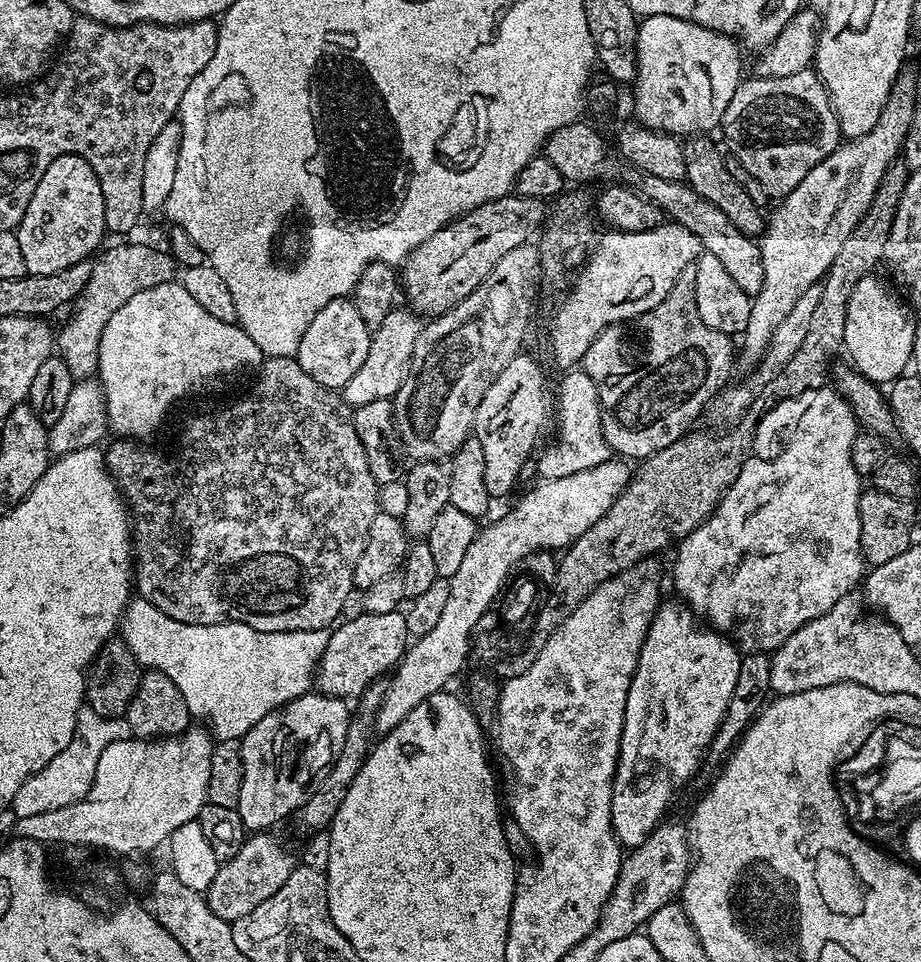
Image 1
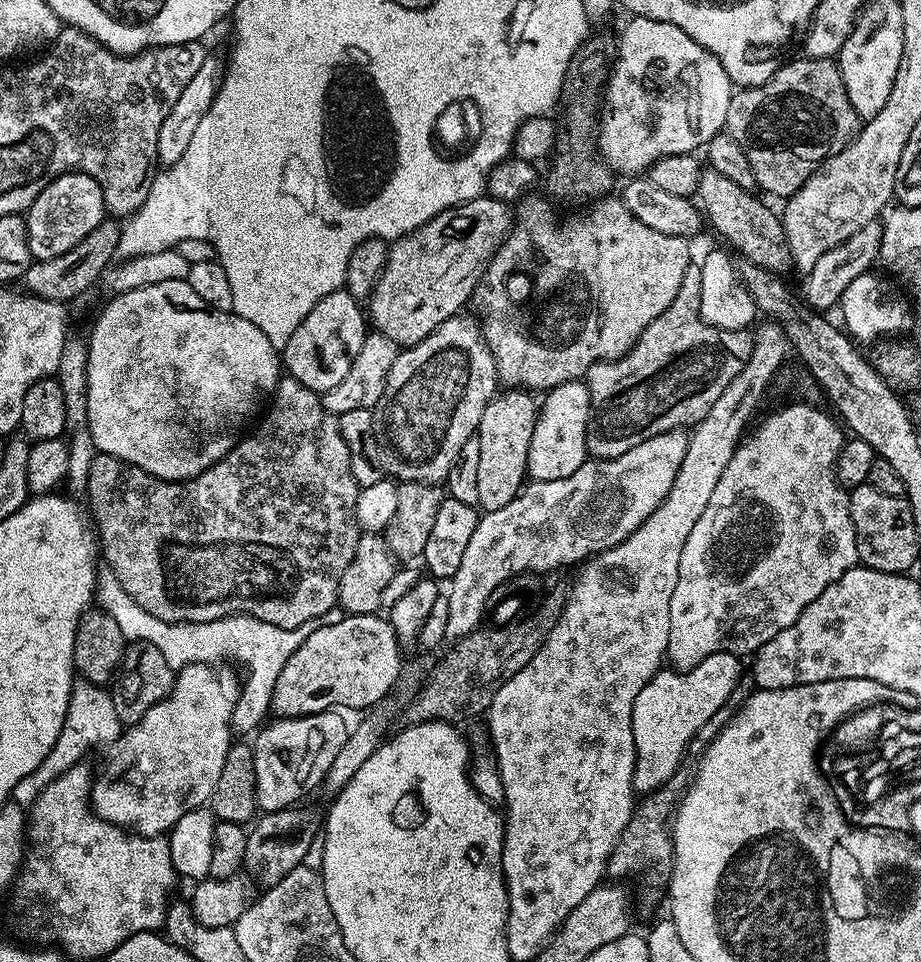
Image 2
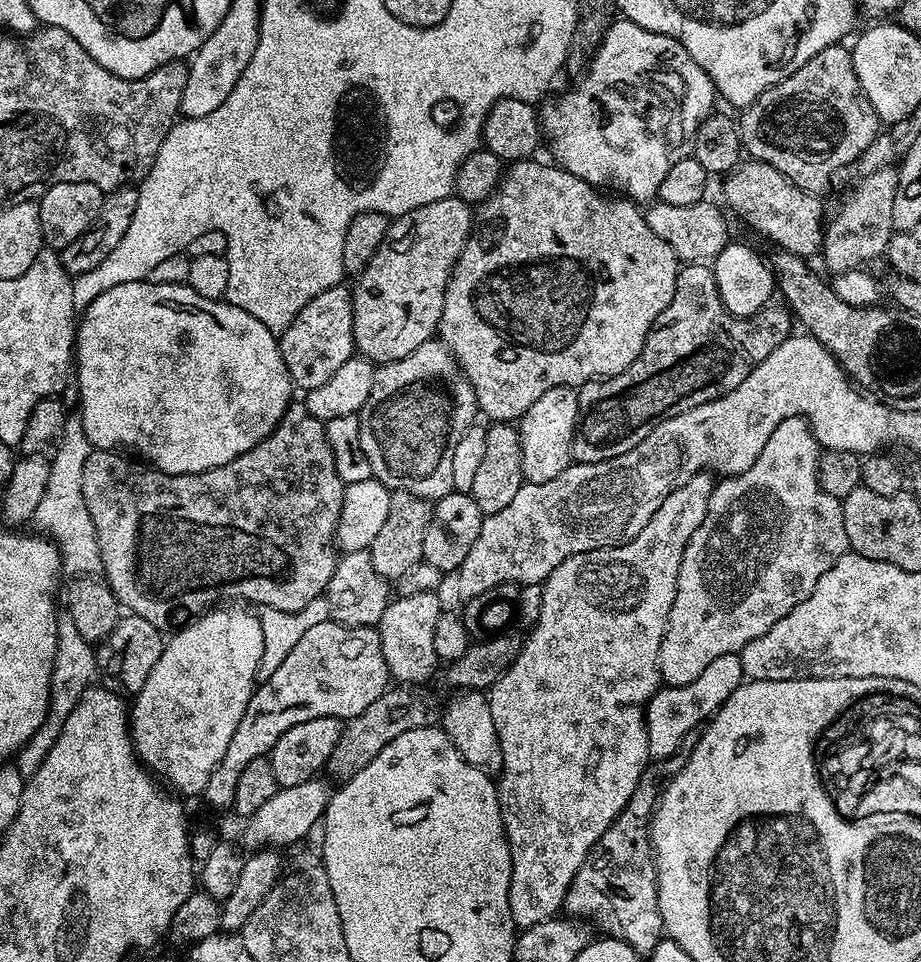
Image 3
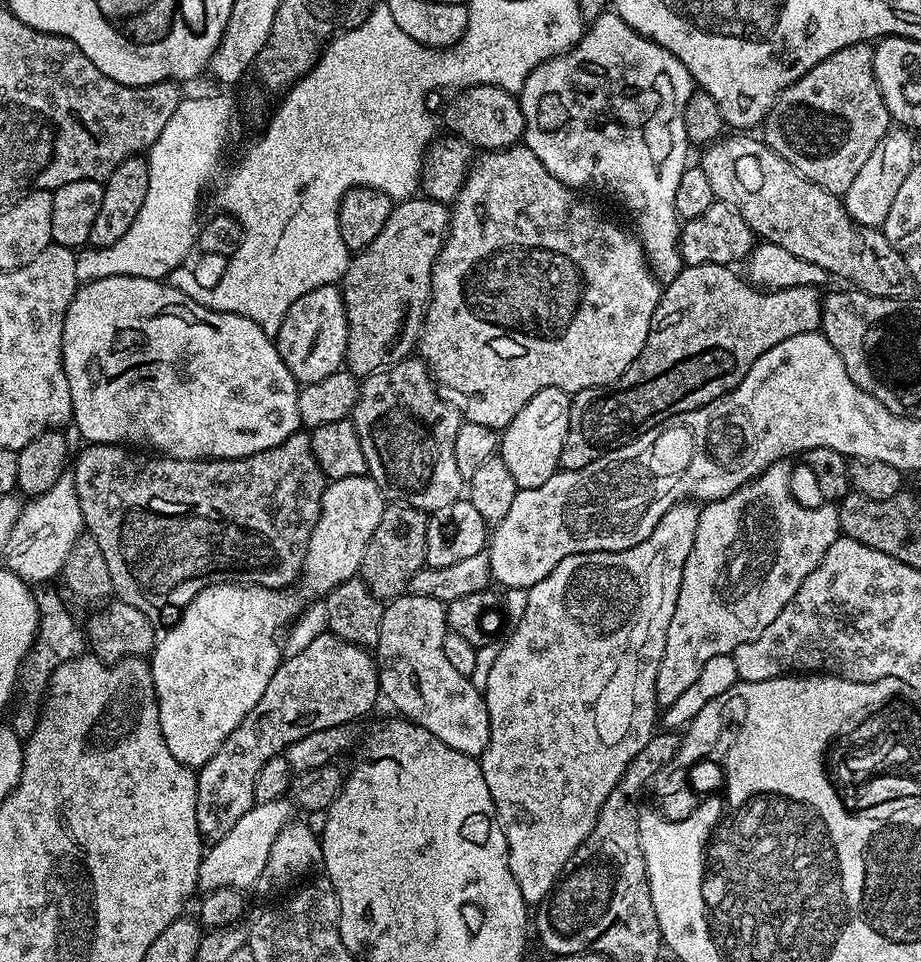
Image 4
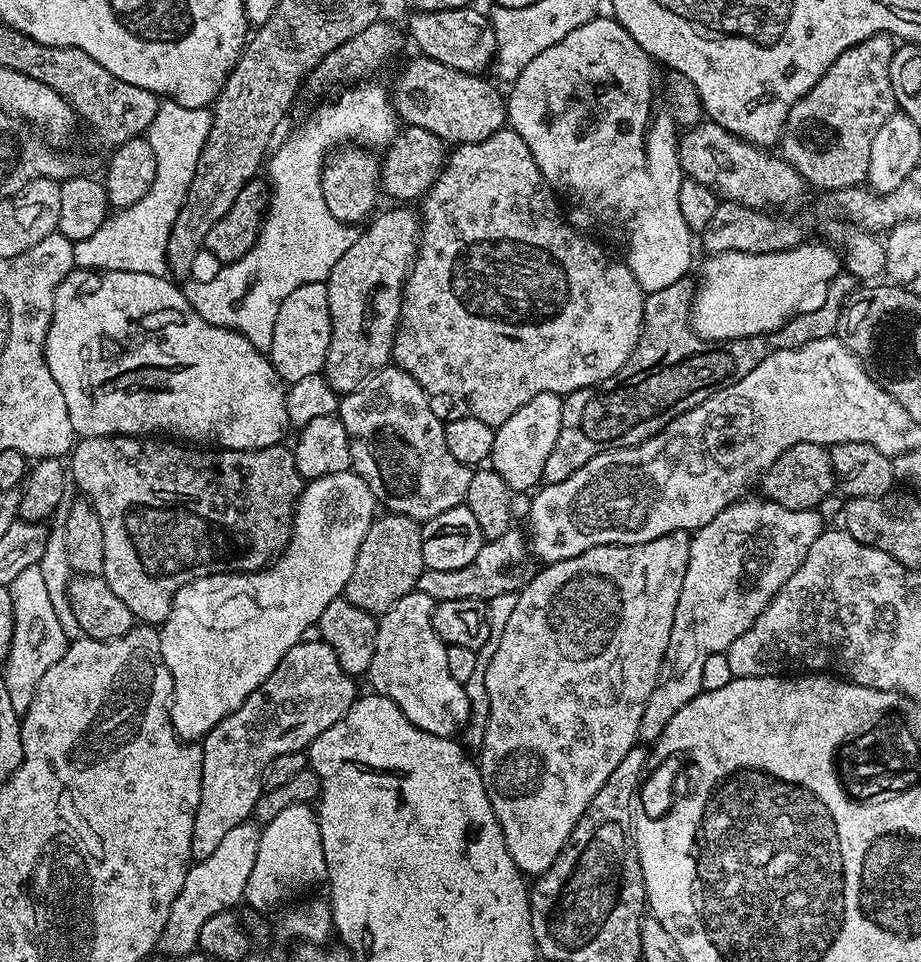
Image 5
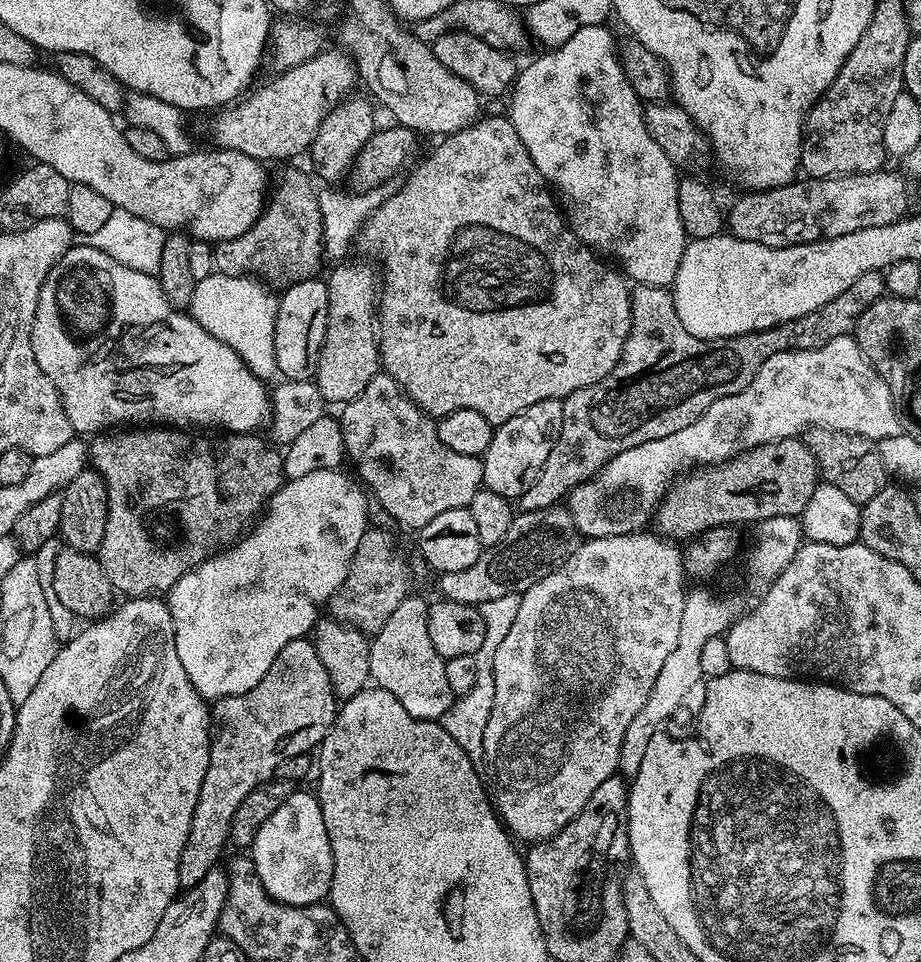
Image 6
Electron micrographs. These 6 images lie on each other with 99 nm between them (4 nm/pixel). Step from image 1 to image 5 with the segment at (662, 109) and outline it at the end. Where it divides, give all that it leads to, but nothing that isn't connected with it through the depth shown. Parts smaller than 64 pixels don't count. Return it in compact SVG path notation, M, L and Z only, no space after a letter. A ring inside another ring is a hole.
M600 14L596 19L578 26L578 30L570 30L570 34L566 34L562 42L554 42L550 50L542 50L542 54L538 54L538 58L534 58L534 62L527 64L522 74L511 81L509 88L512 89L506 92L507 123L519 134L522 142L530 146L530 154L534 154L534 162L538 162L538 170L542 170L548 185L561 197L564 195L568 199L569 206L573 208L572 216L570 212L571 223L585 234L595 234L601 241L609 240L614 247L620 248L619 255L624 260L632 256L632 248L672 248L672 232L684 232L686 226L682 210L678 207L678 186L682 179L680 159L675 148L678 143L678 125L671 118L656 120L656 68L657 61L648 56L646 50L634 42L634 38L630 38L630 34L615 18Z

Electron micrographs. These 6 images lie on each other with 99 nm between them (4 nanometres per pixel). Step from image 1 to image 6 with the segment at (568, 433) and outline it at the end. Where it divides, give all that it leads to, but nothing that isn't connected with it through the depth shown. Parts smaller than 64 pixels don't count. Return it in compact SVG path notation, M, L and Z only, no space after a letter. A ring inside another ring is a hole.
M543 400L534 402L534 406L526 406L514 418L505 424L495 425L490 446L484 461L483 487L494 490L494 494L502 494L506 499L516 502L520 495L530 490L534 478L542 474L542 466L546 466L546 458L550 458L550 450L560 437L564 406L559 400Z

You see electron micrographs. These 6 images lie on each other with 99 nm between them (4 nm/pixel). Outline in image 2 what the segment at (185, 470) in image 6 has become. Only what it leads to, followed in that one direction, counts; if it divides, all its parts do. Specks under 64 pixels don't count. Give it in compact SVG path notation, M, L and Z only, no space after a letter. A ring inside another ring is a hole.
M291 378L281 379L267 408L268 413L265 414L260 429L253 436L248 436L245 440L237 439L225 459L210 466L193 480L159 480L157 476L146 474L146 470L122 462L105 452L96 452L89 462L87 511L98 537L103 563L104 560L108 563L107 571L122 586L122 590L126 590L126 594L130 594L130 598L134 598L134 602L138 602L142 610L154 614L154 618L175 624L197 624L237 612L270 622L272 626L301 628L303 624L319 621L324 618L319 616L324 616L332 607L337 607L338 582L342 582L342 574L354 558L354 550L362 531L356 522L356 503L361 487L350 470L350 450L342 438L340 421L324 409L323 399L317 393Z

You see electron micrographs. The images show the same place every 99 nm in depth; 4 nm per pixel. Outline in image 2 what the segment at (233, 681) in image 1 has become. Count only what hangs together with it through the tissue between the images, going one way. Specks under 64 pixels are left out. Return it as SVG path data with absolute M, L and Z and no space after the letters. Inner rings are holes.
M111 574L99 577L98 587L94 593L95 603L99 611L114 618L118 630L122 630L125 641L135 642L141 640L150 646L155 646L158 654L170 662L174 670L179 670L186 664L219 665L219 660L237 660L248 667L248 676L256 683L256 696L236 696L232 705L232 727L237 733L255 733L265 723L272 706L274 686L278 682L278 674L282 674L282 666L302 646L302 642L312 633L312 624L303 624L301 628L283 628L272 626L247 614L233 614L223 616L210 622L197 624L175 624L162 622L162 618L154 618L147 610L142 610L126 590L115 580Z

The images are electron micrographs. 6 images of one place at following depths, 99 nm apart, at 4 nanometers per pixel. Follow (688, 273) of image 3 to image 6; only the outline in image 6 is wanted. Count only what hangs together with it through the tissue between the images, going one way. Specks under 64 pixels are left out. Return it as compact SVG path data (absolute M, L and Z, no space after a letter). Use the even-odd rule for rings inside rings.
M879 271L867 272L850 286L850 290L842 290L838 298L834 298L826 306L814 310L797 320L787 320L785 324L779 324L768 328L764 332L751 332L741 336L731 336L728 340L699 340L689 334L678 322L678 314L674 310L674 298L667 287L658 285L639 284L631 289L632 297L632 325L630 334L622 346L622 354L619 362L614 366L612 373L612 400L605 404L606 410L592 418L583 418L579 411L582 404L582 394L575 392L565 396L562 403L564 417L562 418L562 430L560 437L554 442L550 450L550 458L546 458L546 466L542 466L542 474L534 478L530 490L520 495L518 508L520 512L533 512L534 510L546 510L559 505L567 497L573 488L591 480L597 472L603 468L606 462L610 462L622 450L638 446L642 442L661 440L666 434L674 434L674 430L682 430L682 426L690 426L690 422L697 420L718 398L726 398L730 394L738 394L754 382L754 374L762 370L762 362L779 352L797 352L807 348L821 348L826 342L849 335L855 329L856 319L878 299L885 295L883 275Z

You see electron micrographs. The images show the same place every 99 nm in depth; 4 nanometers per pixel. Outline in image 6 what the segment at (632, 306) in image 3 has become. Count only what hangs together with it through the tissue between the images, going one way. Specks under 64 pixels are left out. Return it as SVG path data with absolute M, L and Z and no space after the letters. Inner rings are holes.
M507 115L504 116L488 116L477 119L475 124L471 124L468 128L463 128L457 132L452 132L449 136L443 137L439 141L440 144L412 173L407 173L408 181L397 190L393 196L388 196L379 201L376 209L365 218L364 224L356 233L355 243L360 244L360 248L378 265L379 271L382 273L382 287L378 292L378 331L380 333L380 367L387 372L390 378L394 378L394 382L400 387L401 392L405 396L409 396L413 402L429 416L439 418L450 414L454 410L478 410L478 414L482 414L482 418L486 418L486 422L491 424L505 424L510 418L514 418L514 414L518 414L522 410L526 410L526 406L534 406L534 402L542 402L543 400L559 400L563 401L565 396L581 392L586 386L590 386L594 382L598 382L602 378L606 378L606 374L610 374L614 370L614 366L619 362L622 354L622 346L626 342L626 338L630 334L630 326L632 325L632 297L630 295L630 284L627 279L615 267L609 266L601 257L597 256L592 249L585 246L579 238L572 233L568 227L561 209L558 207L557 197L554 195L549 183L538 170L538 166L534 166L534 158L530 158L530 154L526 150L526 146L522 146L522 138L518 138L518 130L514 130L511 119Z

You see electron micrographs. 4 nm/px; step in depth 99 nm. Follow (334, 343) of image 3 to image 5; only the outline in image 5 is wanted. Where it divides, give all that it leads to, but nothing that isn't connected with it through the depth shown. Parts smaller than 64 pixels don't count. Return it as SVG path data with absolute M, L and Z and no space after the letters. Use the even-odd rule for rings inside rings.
M321 282L298 286L278 306L278 318L274 318L274 338L266 353L274 370L285 385L301 382L302 378L319 376L323 373L326 354L330 350L330 298L328 285Z

